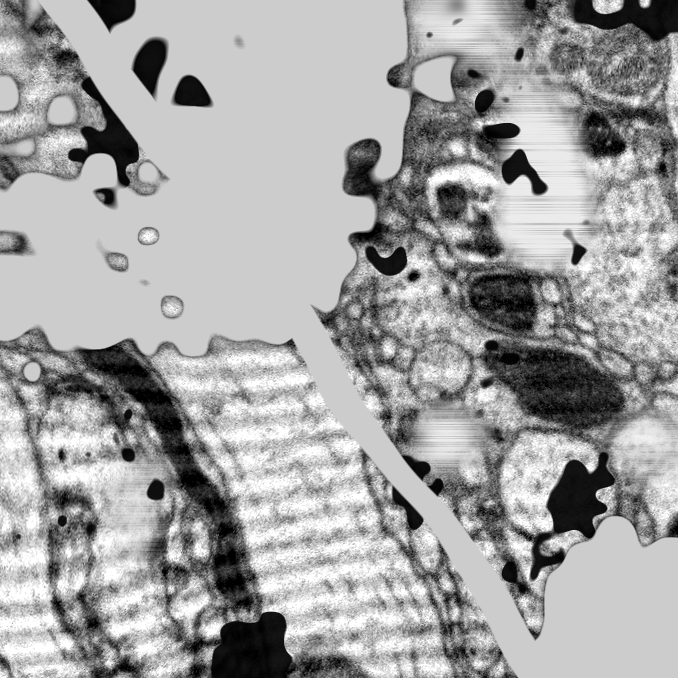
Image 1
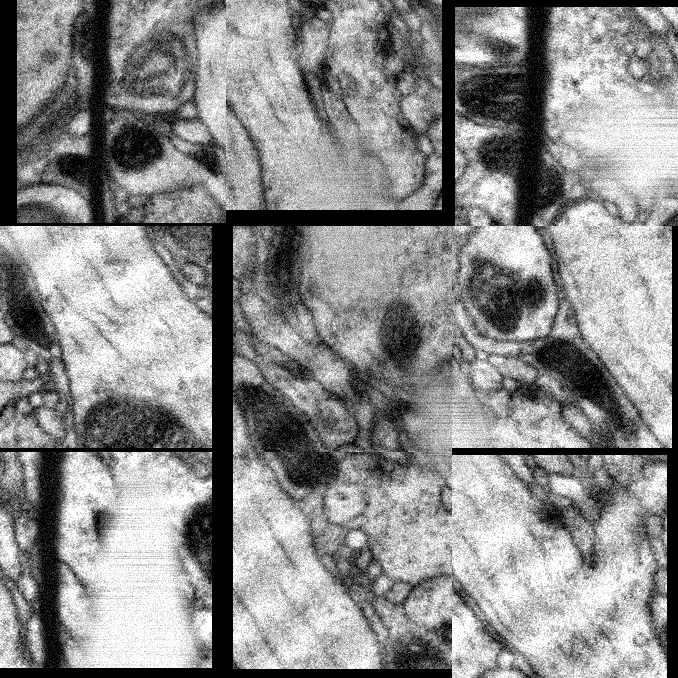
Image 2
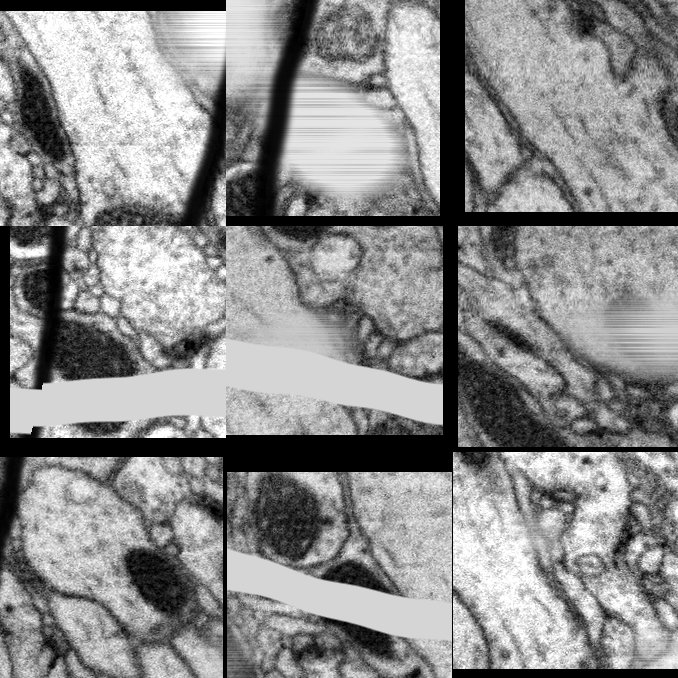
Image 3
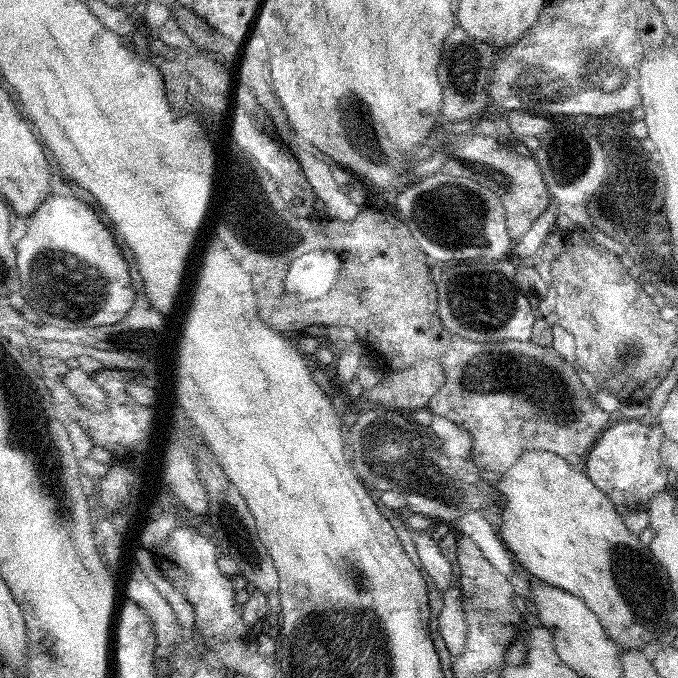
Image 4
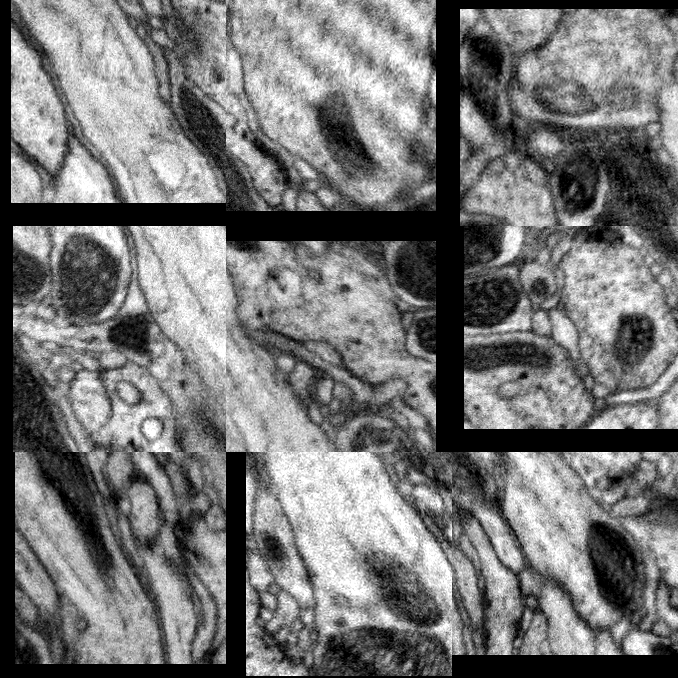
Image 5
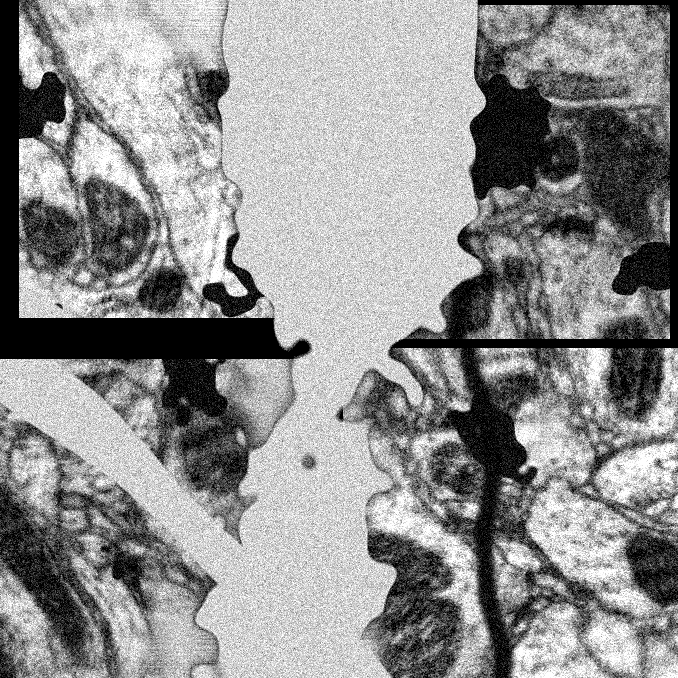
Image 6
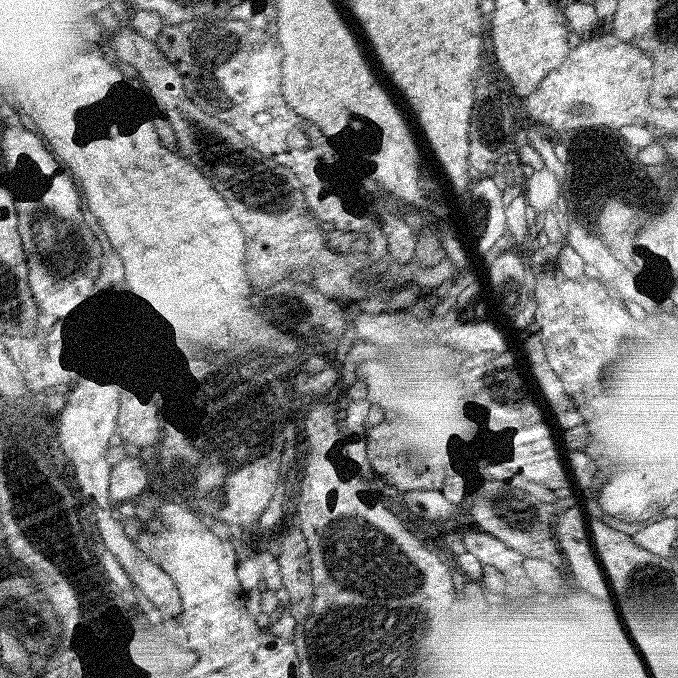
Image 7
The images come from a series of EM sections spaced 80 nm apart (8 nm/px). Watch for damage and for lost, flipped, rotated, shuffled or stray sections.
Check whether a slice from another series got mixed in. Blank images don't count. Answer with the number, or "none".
none

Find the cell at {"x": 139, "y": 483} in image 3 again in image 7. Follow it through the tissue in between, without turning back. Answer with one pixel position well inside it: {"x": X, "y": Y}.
{"x": 637, "y": 495}

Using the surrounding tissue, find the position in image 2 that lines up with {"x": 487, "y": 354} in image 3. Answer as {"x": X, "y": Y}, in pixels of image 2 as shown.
{"x": 269, "y": 378}

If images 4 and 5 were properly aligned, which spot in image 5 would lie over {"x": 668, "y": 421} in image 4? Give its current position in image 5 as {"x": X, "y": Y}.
{"x": 657, "y": 404}

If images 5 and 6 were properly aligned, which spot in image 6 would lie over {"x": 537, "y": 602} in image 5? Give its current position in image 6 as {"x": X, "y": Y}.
{"x": 554, "y": 591}

